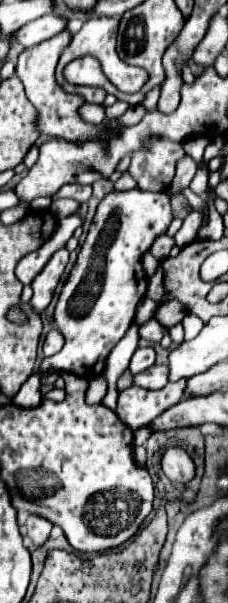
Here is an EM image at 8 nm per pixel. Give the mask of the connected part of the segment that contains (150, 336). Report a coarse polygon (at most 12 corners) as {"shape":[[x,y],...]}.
{"shape":[[154,317],[140,325],[142,339],[160,343],[162,325]]}

